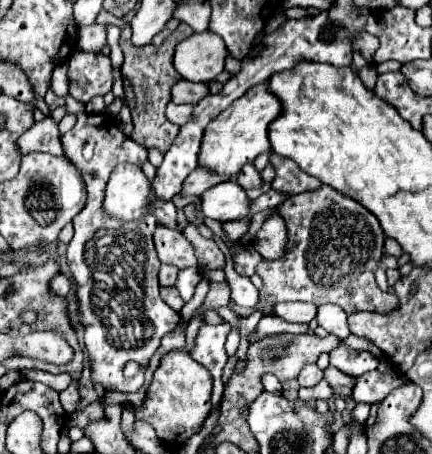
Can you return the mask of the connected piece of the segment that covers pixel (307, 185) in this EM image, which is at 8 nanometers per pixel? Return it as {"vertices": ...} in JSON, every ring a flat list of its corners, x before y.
{"vertices":[[271,152,271,162,275,164,275,180,273,180,273,190,287,194,287,196,295,196,307,190,315,190,321,186,321,182,315,176,309,176,307,172,303,172,293,160,283,160,281,156,277,156,275,152]]}

